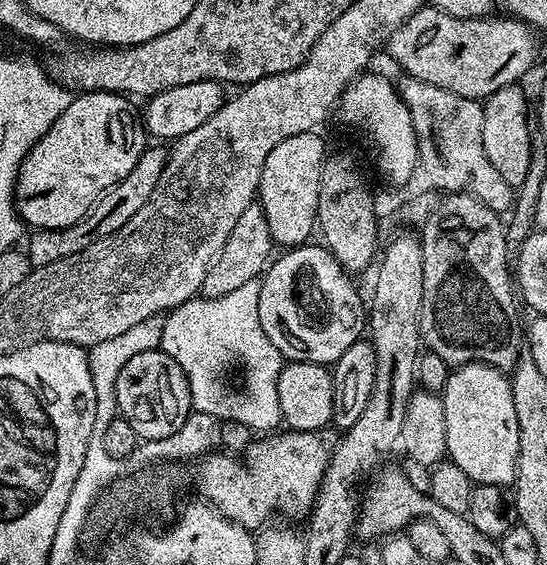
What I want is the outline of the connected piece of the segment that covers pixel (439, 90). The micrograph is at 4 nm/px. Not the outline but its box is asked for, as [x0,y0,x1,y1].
[399,76,515,215]

